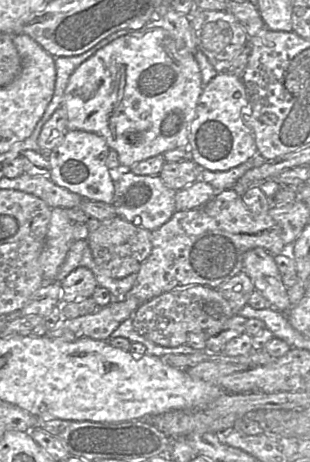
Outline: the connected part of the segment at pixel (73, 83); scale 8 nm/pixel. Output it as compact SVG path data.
M152 28L142 36L121 36L82 62L71 74L61 105L67 112L67 130L82 130L102 136L118 153L121 170L175 148L189 148L190 124L195 117L204 85L195 56L178 49L163 28Z

